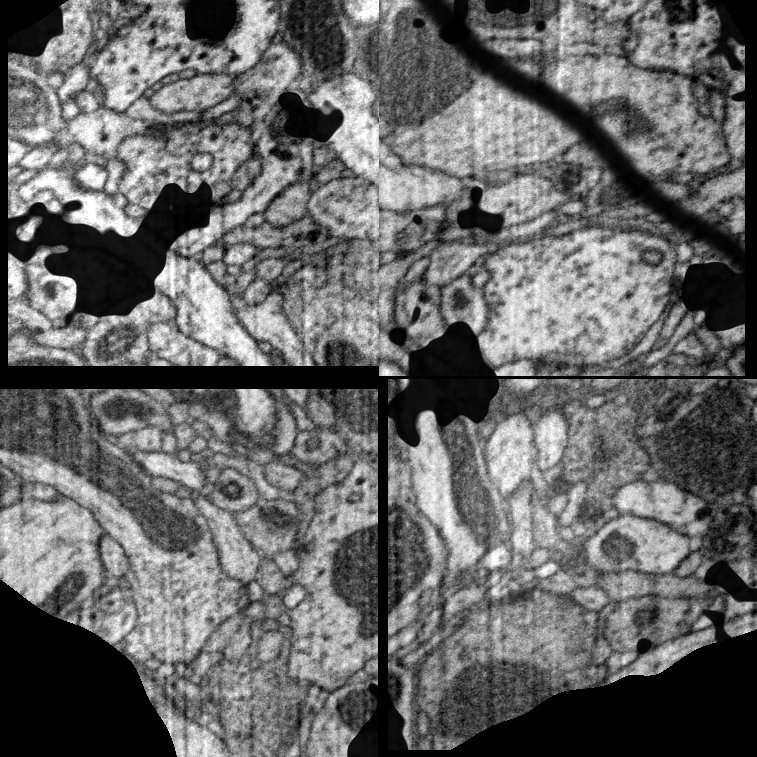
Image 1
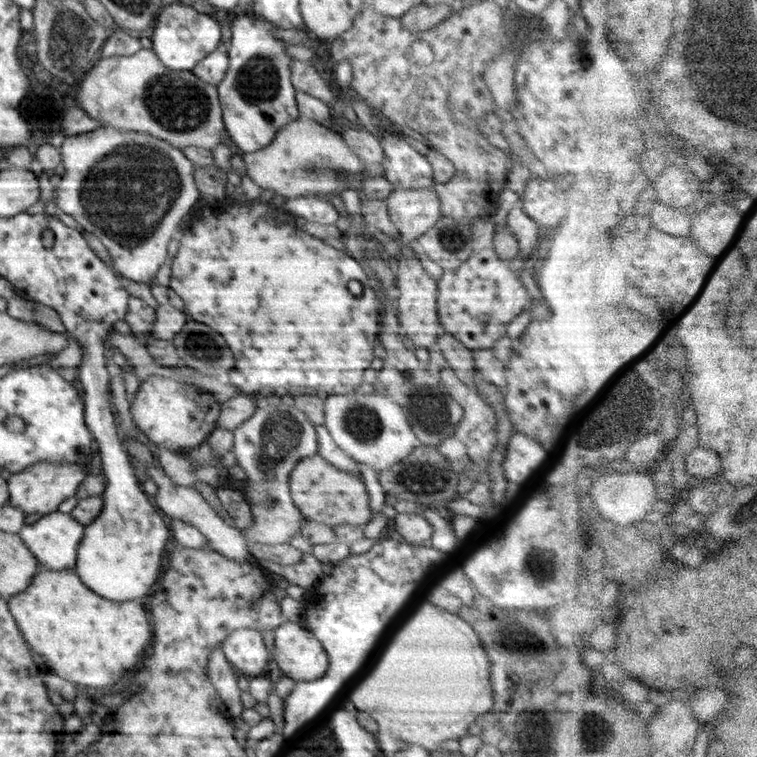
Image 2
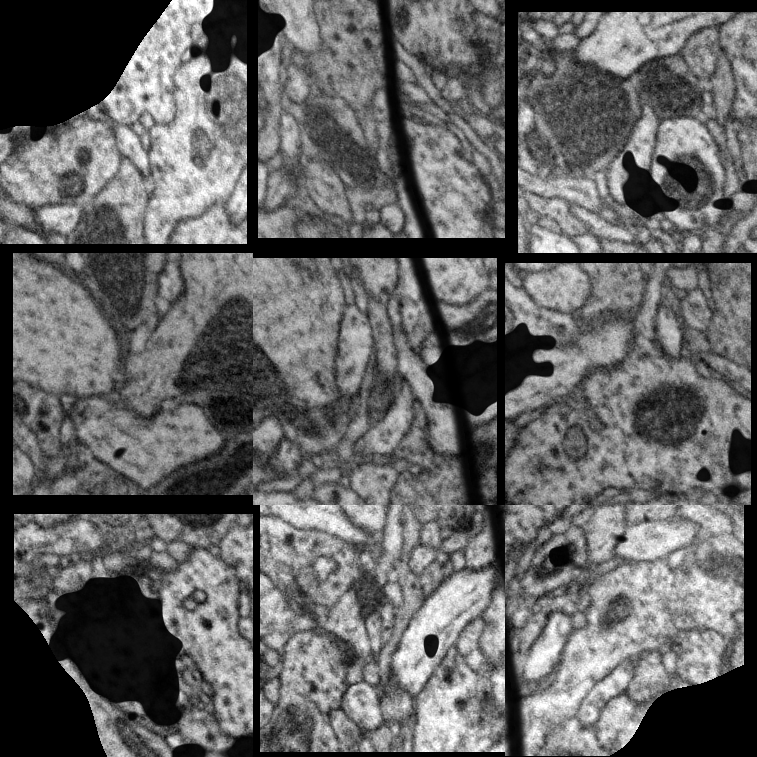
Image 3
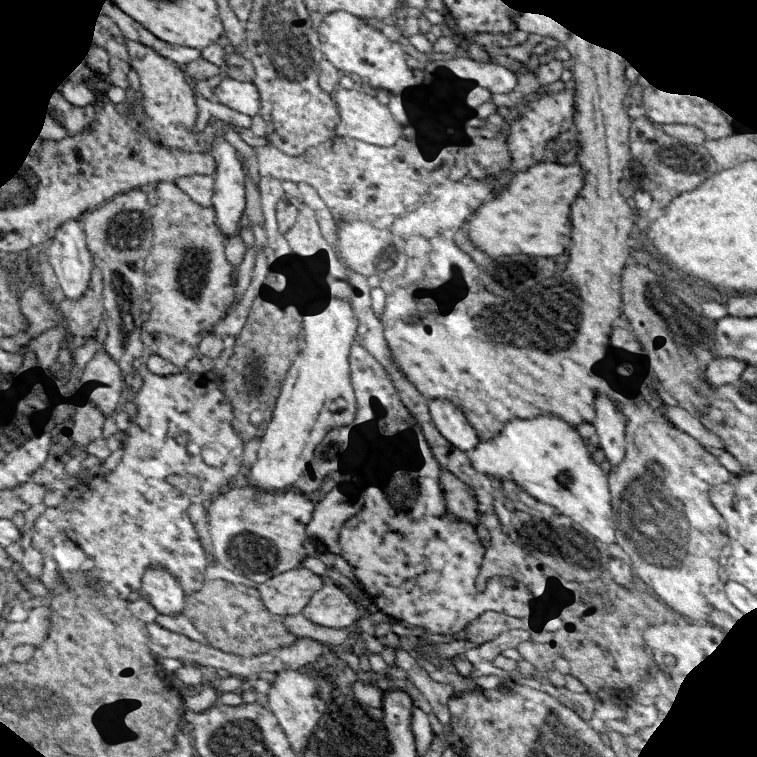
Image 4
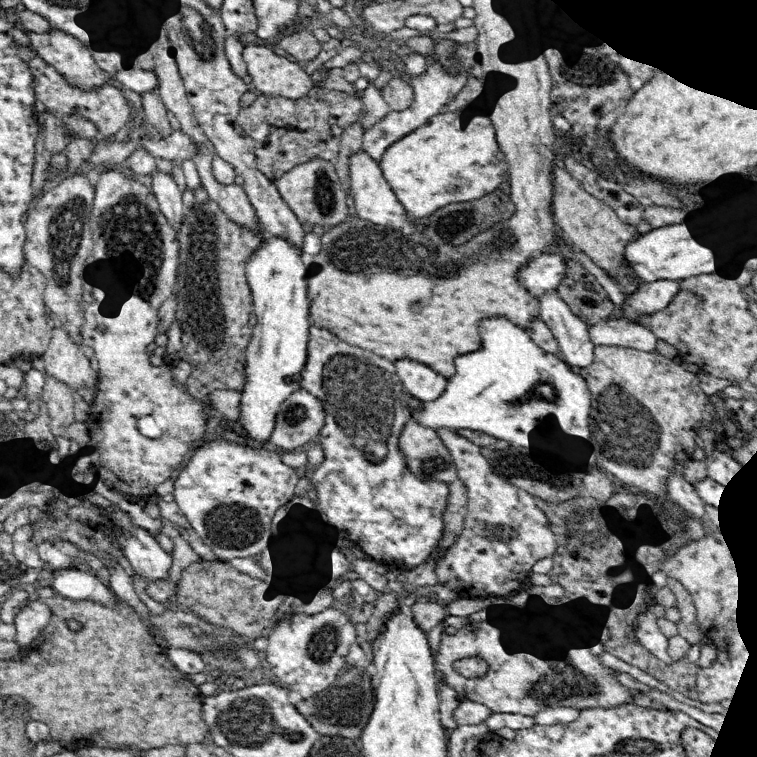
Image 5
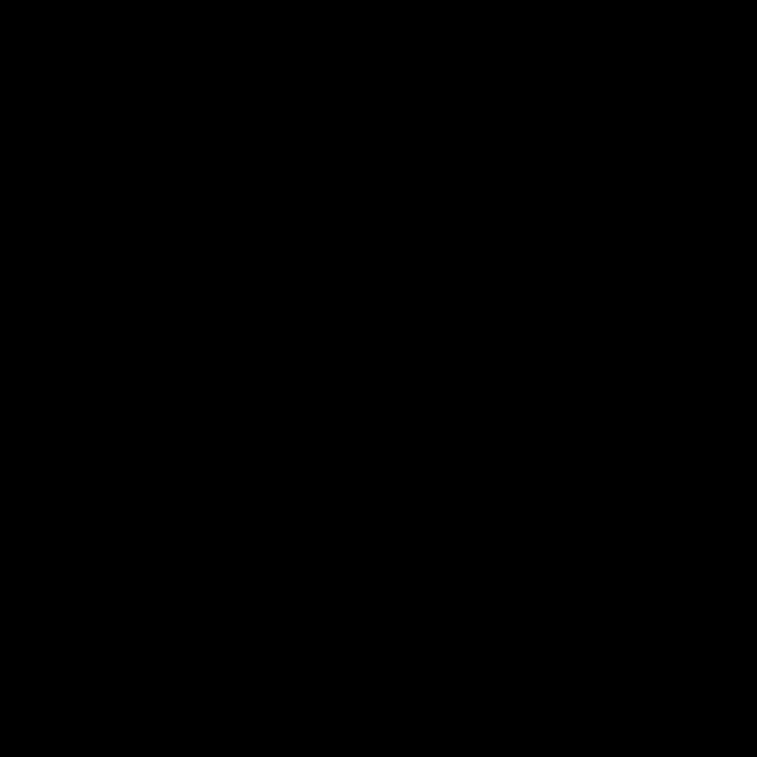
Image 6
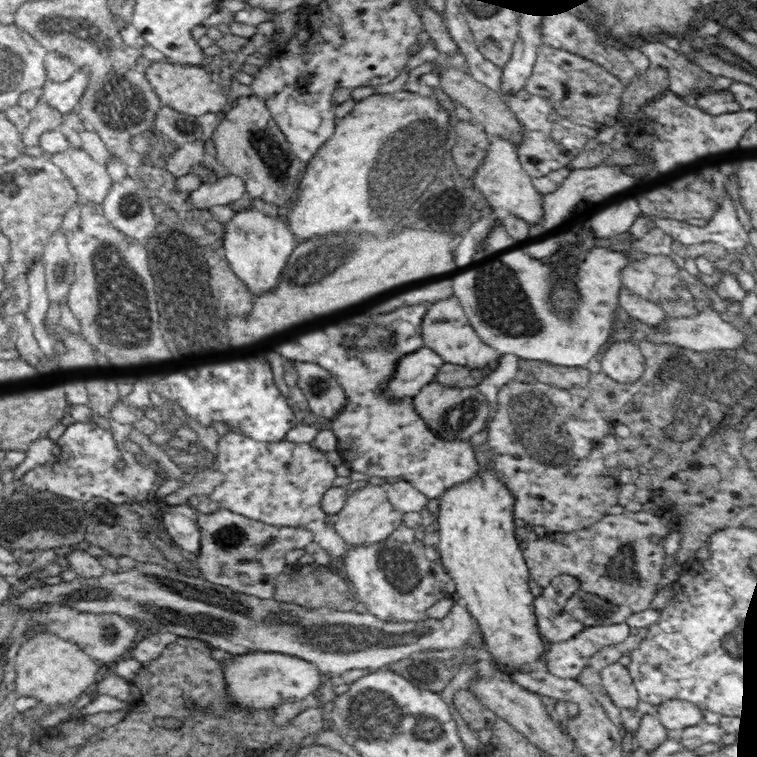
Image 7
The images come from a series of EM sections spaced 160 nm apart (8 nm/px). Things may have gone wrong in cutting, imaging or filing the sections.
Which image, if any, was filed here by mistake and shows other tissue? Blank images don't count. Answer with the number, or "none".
2

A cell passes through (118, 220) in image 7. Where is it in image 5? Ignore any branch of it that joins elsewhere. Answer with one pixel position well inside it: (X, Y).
(169, 198)

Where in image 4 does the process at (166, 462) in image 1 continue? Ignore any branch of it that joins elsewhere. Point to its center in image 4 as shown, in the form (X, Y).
(68, 252)

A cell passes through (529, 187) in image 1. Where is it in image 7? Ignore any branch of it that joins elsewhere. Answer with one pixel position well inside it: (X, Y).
(455, 414)

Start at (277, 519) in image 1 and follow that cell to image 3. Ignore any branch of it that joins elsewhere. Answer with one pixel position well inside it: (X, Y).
(605, 528)

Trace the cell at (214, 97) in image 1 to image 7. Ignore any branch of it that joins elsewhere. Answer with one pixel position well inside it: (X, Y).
(187, 89)

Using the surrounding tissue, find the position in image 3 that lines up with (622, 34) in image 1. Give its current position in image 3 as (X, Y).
(134, 122)

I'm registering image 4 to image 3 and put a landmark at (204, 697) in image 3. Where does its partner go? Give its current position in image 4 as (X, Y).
(395, 31)

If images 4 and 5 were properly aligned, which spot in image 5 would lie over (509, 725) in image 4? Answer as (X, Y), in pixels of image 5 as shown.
(519, 660)

